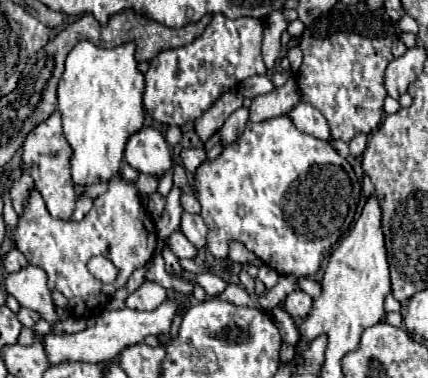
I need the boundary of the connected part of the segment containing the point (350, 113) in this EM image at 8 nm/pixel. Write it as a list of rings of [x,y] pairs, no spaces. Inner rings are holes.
[[[335,33],[327,39],[313,39],[303,37],[299,47],[303,51],[303,63],[295,73],[297,87],[301,91],[301,101],[317,107],[331,125],[331,139],[341,139],[349,143],[355,135],[365,133],[369,135],[375,131],[383,117],[383,101],[387,97],[383,89],[383,71],[393,61],[391,55],[393,37],[361,37],[359,33]]]

